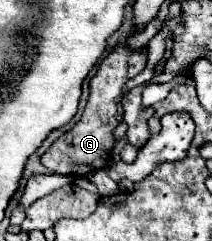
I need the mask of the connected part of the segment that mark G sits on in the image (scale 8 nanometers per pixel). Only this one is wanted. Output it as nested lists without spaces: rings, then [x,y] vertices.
[[[124,43],[118,45],[114,51],[110,51],[110,55],[98,65],[96,75],[90,79],[90,99],[86,103],[80,121],[52,143],[52,147],[40,157],[42,165],[52,173],[62,173],[62,175],[72,175],[72,173],[82,175],[82,165],[90,169],[102,167],[110,159],[110,151],[114,145],[114,129],[118,127],[116,97],[122,95],[124,85],[144,67],[146,67],[146,49],[134,51],[130,49],[128,43]]]

